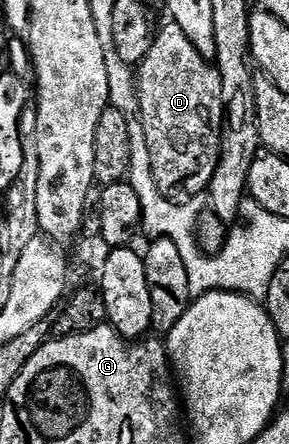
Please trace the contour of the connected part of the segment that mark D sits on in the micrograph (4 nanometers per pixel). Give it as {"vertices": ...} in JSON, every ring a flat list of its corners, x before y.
{"vertices":[[169,20,162,30,160,27,156,31,151,52,147,52,141,62,137,91,143,132,147,136,147,152,151,156,151,172,155,176,159,192,163,192,165,198,174,200,193,200,189,198,196,194,204,195,215,176,221,155,221,135,217,127,225,116,221,71,210,59,198,52,191,40,187,40,187,32,183,32,179,24]]}

